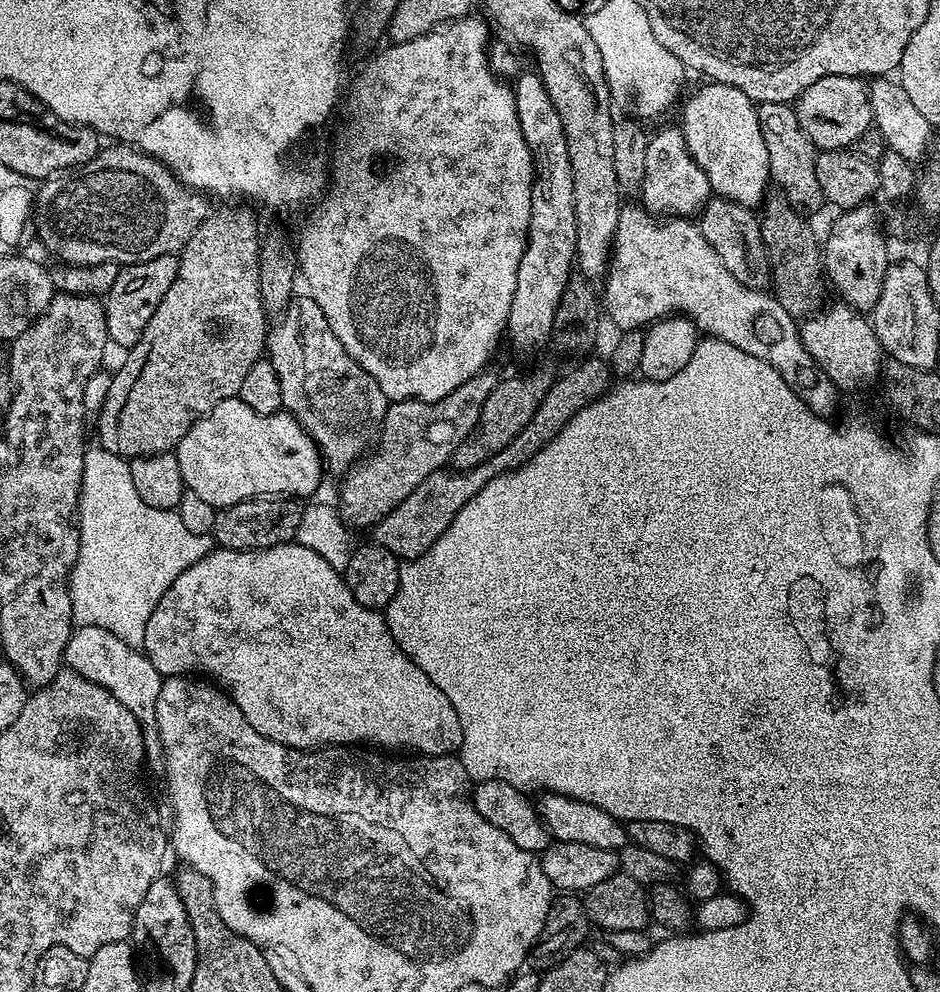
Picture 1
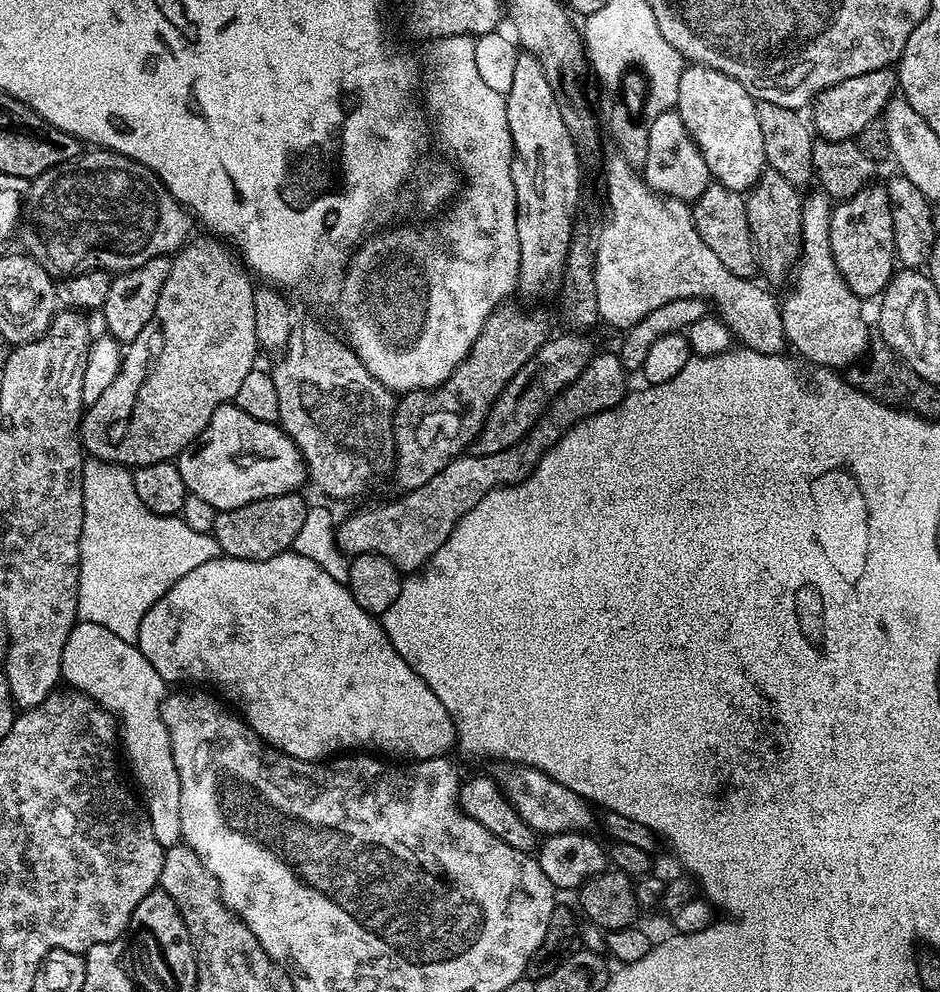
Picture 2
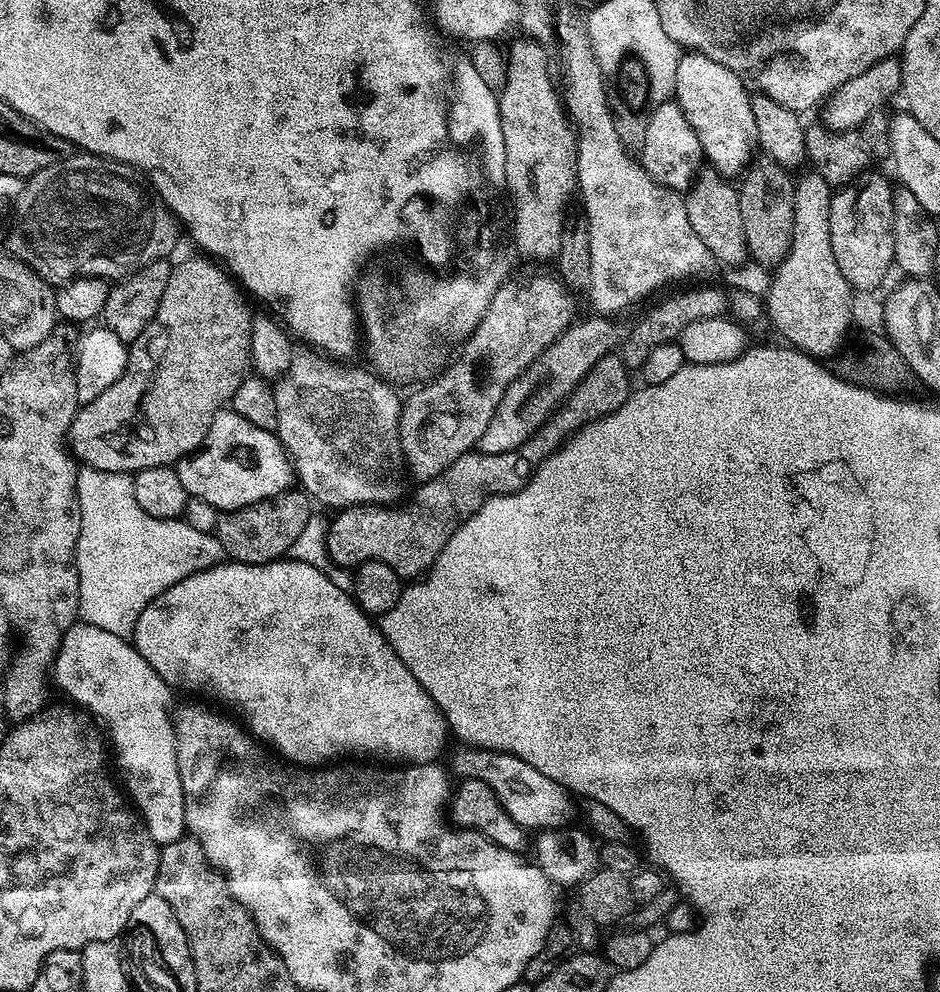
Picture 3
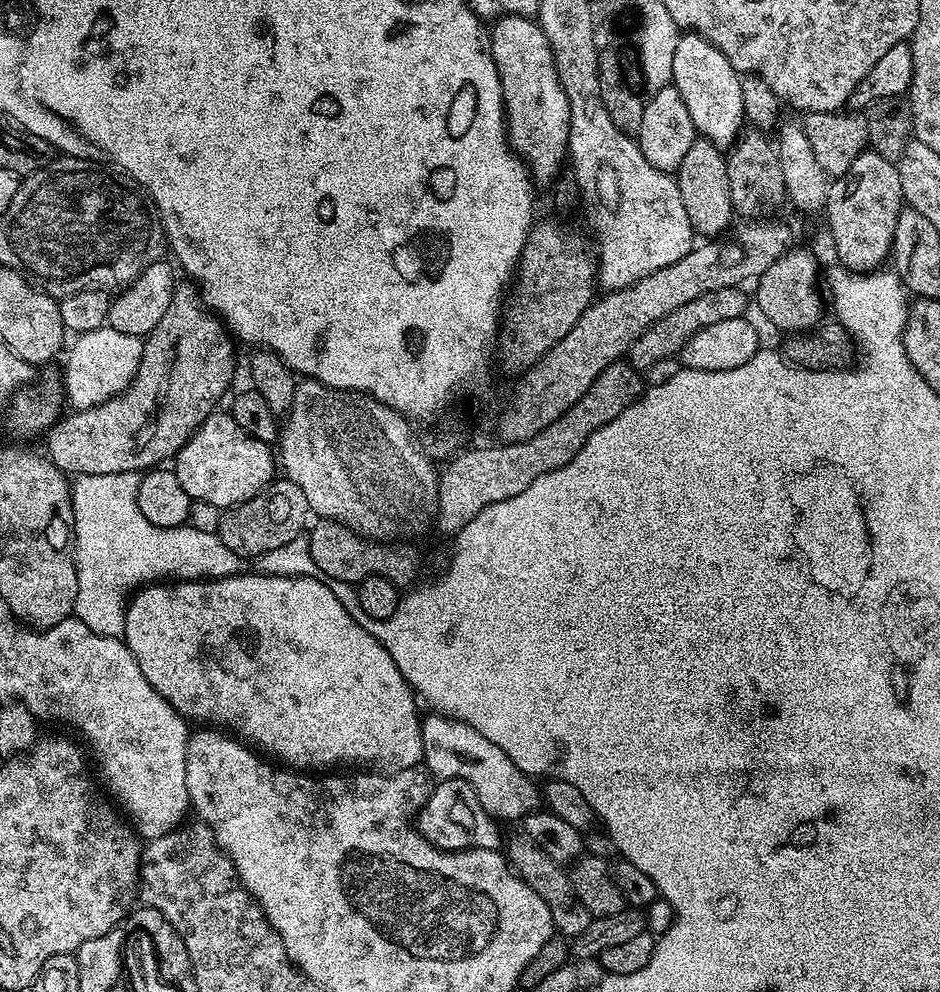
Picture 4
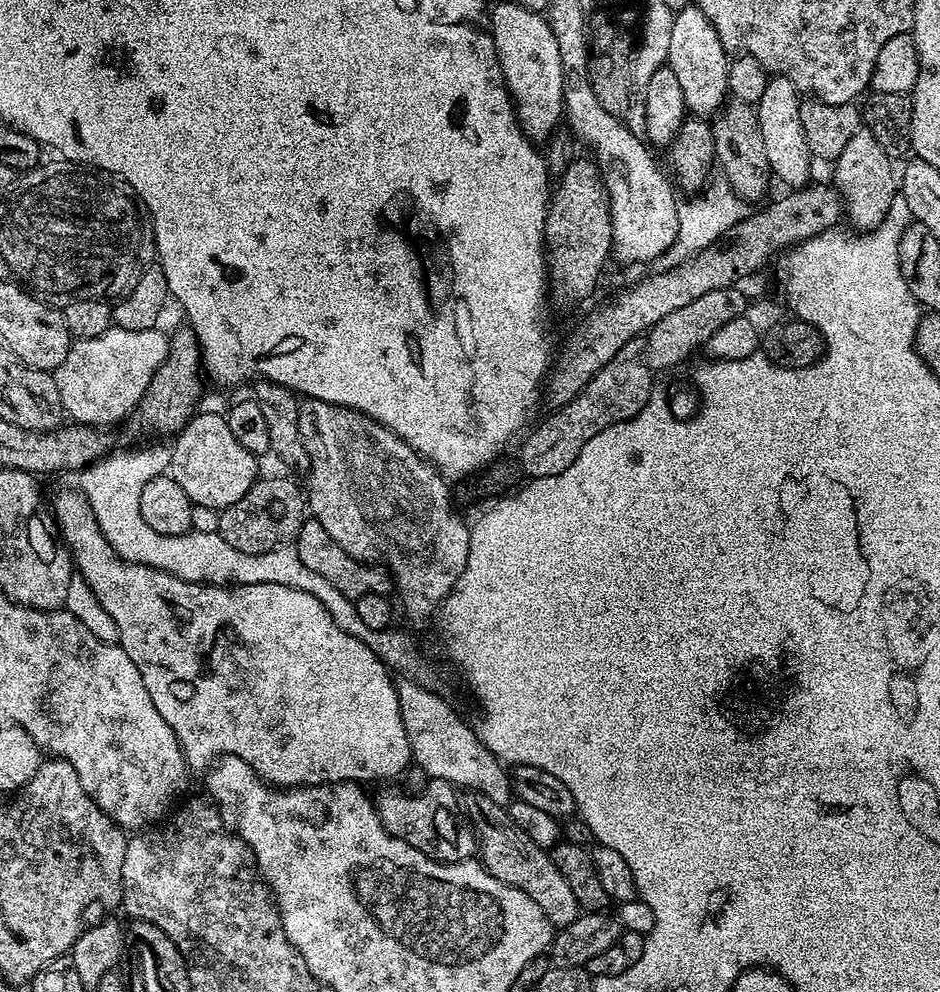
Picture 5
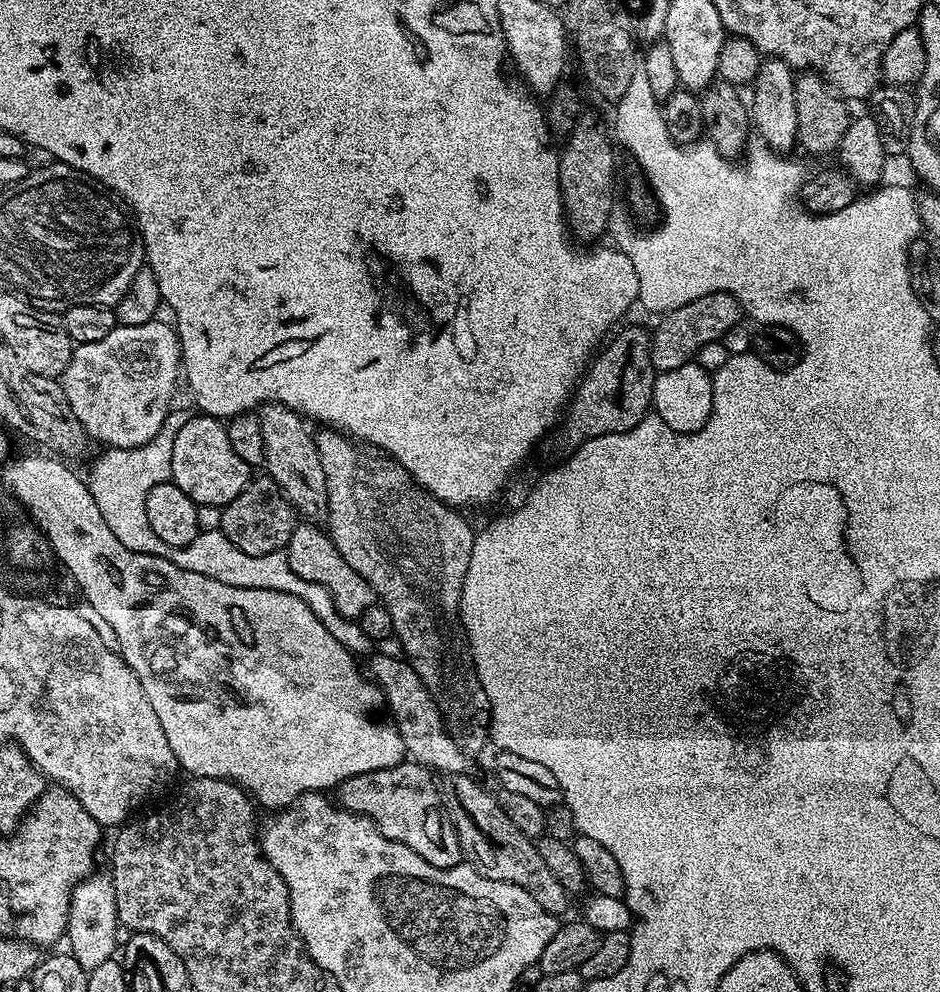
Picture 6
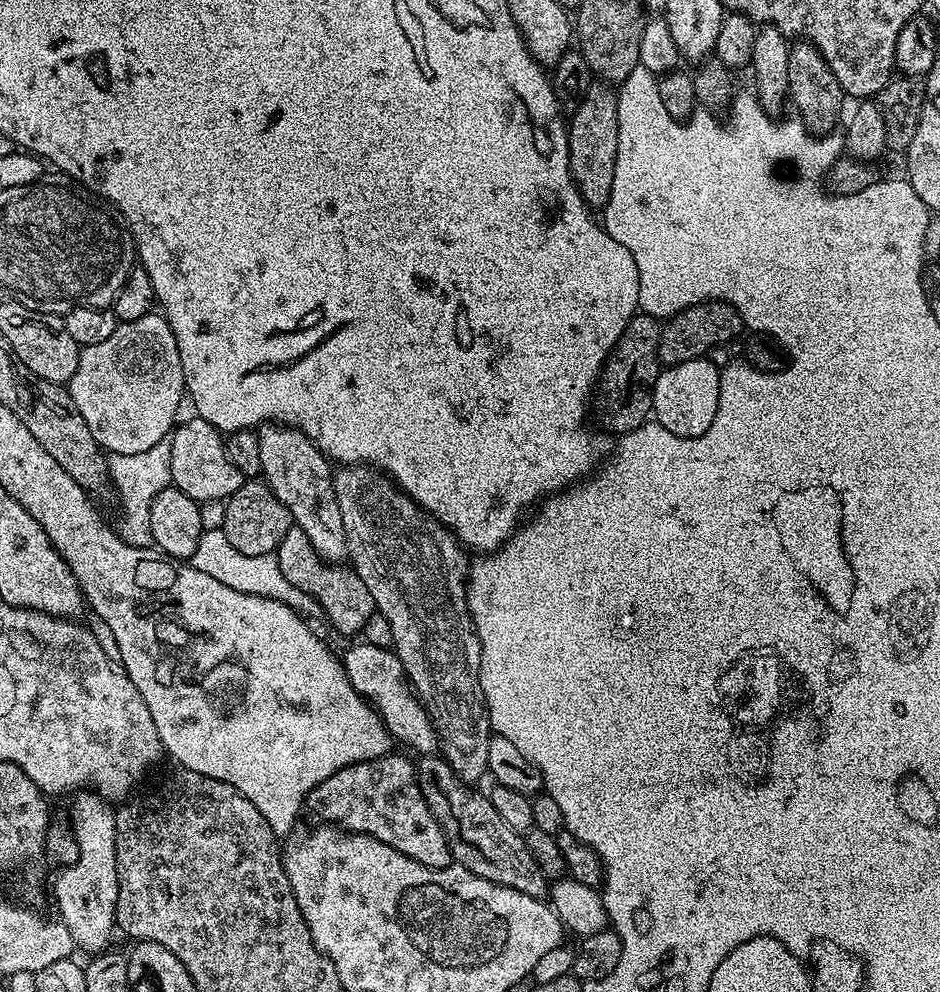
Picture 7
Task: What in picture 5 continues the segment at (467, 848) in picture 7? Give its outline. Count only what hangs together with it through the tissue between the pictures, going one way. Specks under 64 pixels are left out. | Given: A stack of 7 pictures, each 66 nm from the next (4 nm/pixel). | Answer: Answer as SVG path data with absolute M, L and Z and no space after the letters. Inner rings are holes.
M479 794L473 795L471 798L473 800L466 804L466 816L478 837L480 863L503 884L514 886L518 890L522 890L522 894L534 898L534 902L538 902L538 910L542 910L542 914L546 914L548 921L557 929L570 926L570 922L574 922L581 916L582 909L578 898L574 898L574 890L570 890L570 882L566 882L566 878L562 878L562 870L558 870L558 866L554 866L551 855L542 846L538 846L538 842L532 841L530 834L526 834L526 830L517 826L514 818L510 818L505 805L490 802L490 798Z

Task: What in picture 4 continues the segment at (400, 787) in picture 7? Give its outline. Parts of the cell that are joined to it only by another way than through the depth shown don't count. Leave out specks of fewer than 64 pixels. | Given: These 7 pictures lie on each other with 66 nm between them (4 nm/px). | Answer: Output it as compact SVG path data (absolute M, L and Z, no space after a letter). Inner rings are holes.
M440 780L420 809L419 819L420 835L425 836L435 848L441 848L443 852L461 852L464 848L499 849L501 847L501 825L484 809L480 795L473 790L470 782Z

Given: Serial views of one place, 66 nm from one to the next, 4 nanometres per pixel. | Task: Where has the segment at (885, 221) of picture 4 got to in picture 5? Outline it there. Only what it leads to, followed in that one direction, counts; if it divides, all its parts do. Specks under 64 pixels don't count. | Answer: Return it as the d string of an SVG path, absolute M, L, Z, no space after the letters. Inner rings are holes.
M859 130L845 144L841 156L834 161L836 167L836 180L834 186L840 192L844 201L844 216L849 220L851 227L856 230L869 230L877 228L890 210L892 199L898 195L898 172L892 169L893 157L878 146L874 134L867 130Z

